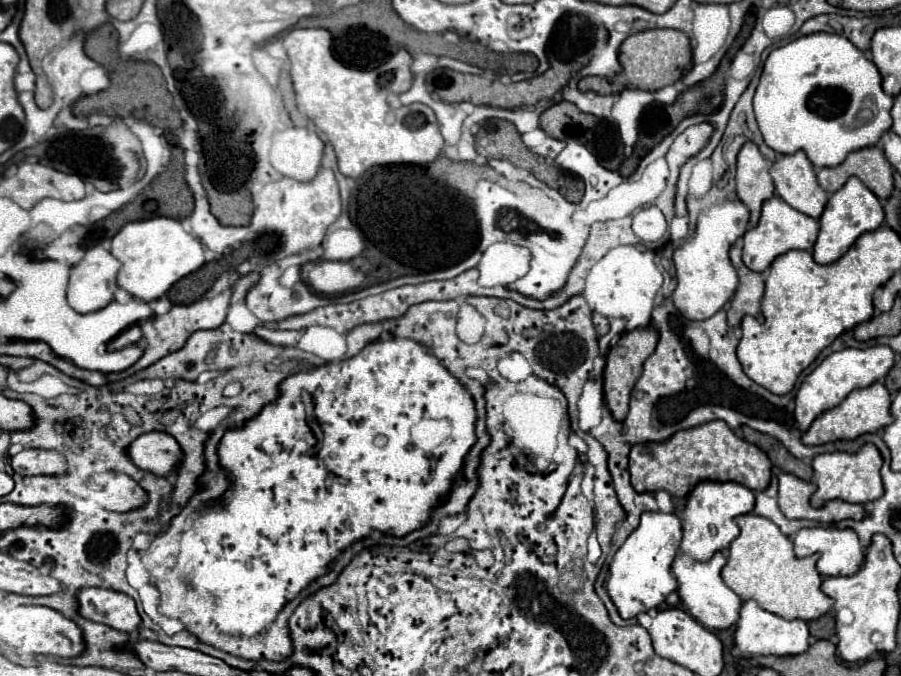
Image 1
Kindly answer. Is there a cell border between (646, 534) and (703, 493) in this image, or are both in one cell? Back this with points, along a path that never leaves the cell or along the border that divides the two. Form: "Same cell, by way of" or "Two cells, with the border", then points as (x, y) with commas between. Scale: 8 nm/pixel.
Two cells, with the border (679, 513), (678, 518), (681, 518), (683, 528), (682, 543), (680, 544), (680, 549)

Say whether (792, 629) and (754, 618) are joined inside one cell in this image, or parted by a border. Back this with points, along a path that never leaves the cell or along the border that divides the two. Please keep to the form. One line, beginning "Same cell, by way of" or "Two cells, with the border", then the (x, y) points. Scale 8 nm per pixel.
Same cell, by way of (785, 625)

